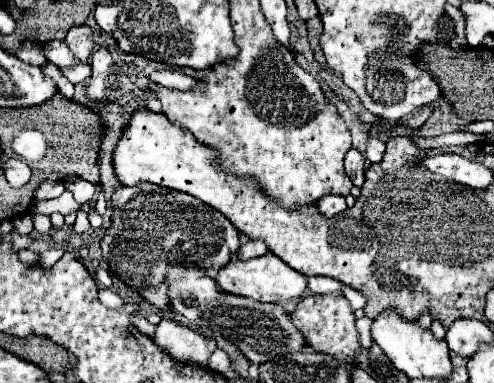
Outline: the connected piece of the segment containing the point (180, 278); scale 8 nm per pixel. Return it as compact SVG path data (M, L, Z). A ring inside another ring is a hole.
M181 266L167 268L165 284L169 286L169 302L177 314L183 314L187 320L191 320L195 330L205 336L215 338L215 334L221 334L223 338L239 346L239 350L253 364L263 364L279 354L299 352L305 346L301 332L297 332L287 312L279 304L263 304L243 296L229 296L217 290L213 278L205 276L199 270L185 270Z

